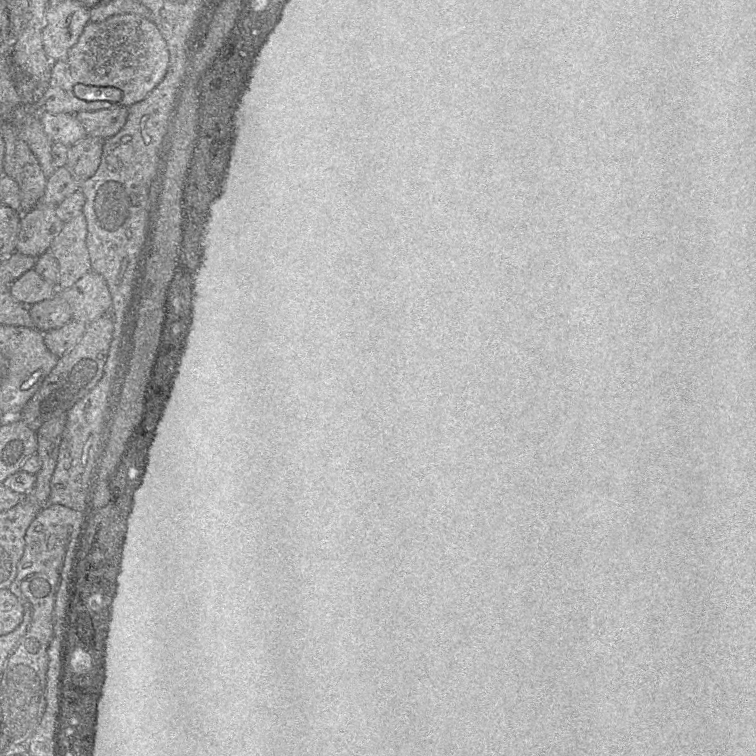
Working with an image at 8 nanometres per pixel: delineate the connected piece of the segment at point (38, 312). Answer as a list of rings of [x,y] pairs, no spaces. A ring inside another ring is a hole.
[[[59,294],[31,305],[29,314],[34,328],[43,333],[60,328],[72,320],[69,305]]]

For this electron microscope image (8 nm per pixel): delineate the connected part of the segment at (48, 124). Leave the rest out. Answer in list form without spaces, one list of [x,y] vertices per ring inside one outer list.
[[[44,113],[40,119],[43,131],[52,143],[71,147],[87,137],[87,133],[75,115]]]

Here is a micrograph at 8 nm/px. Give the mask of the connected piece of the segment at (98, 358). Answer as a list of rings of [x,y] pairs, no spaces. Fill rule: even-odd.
[[[107,314],[85,325],[85,332],[81,339],[70,351],[59,357],[54,368],[18,415],[18,419],[35,432],[46,421],[67,413],[76,402],[98,383],[103,375],[113,339],[113,320]]]

